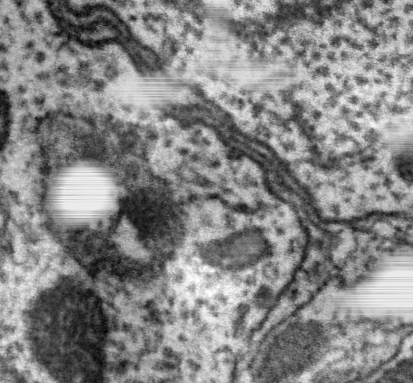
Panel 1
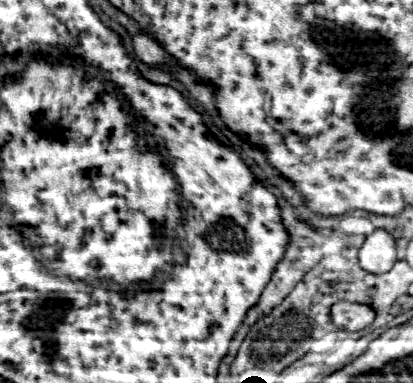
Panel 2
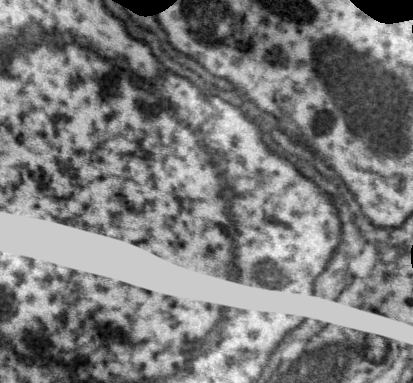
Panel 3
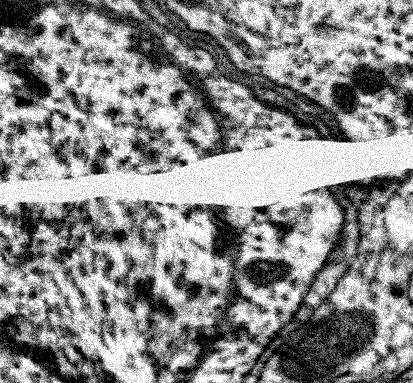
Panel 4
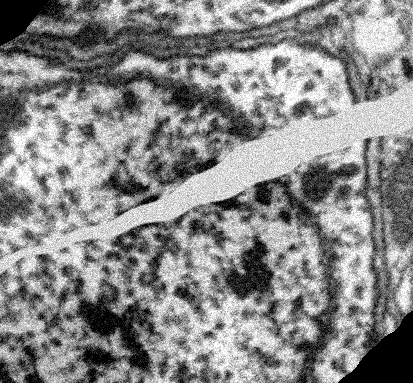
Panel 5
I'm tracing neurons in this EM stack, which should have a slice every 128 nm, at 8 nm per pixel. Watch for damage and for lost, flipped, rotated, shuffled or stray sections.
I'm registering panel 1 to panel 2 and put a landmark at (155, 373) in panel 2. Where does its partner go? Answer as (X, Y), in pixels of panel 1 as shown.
(177, 382)

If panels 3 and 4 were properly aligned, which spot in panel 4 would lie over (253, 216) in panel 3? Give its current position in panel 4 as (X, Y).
(234, 217)

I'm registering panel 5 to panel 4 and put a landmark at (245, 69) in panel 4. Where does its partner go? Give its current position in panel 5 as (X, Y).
(181, 45)

